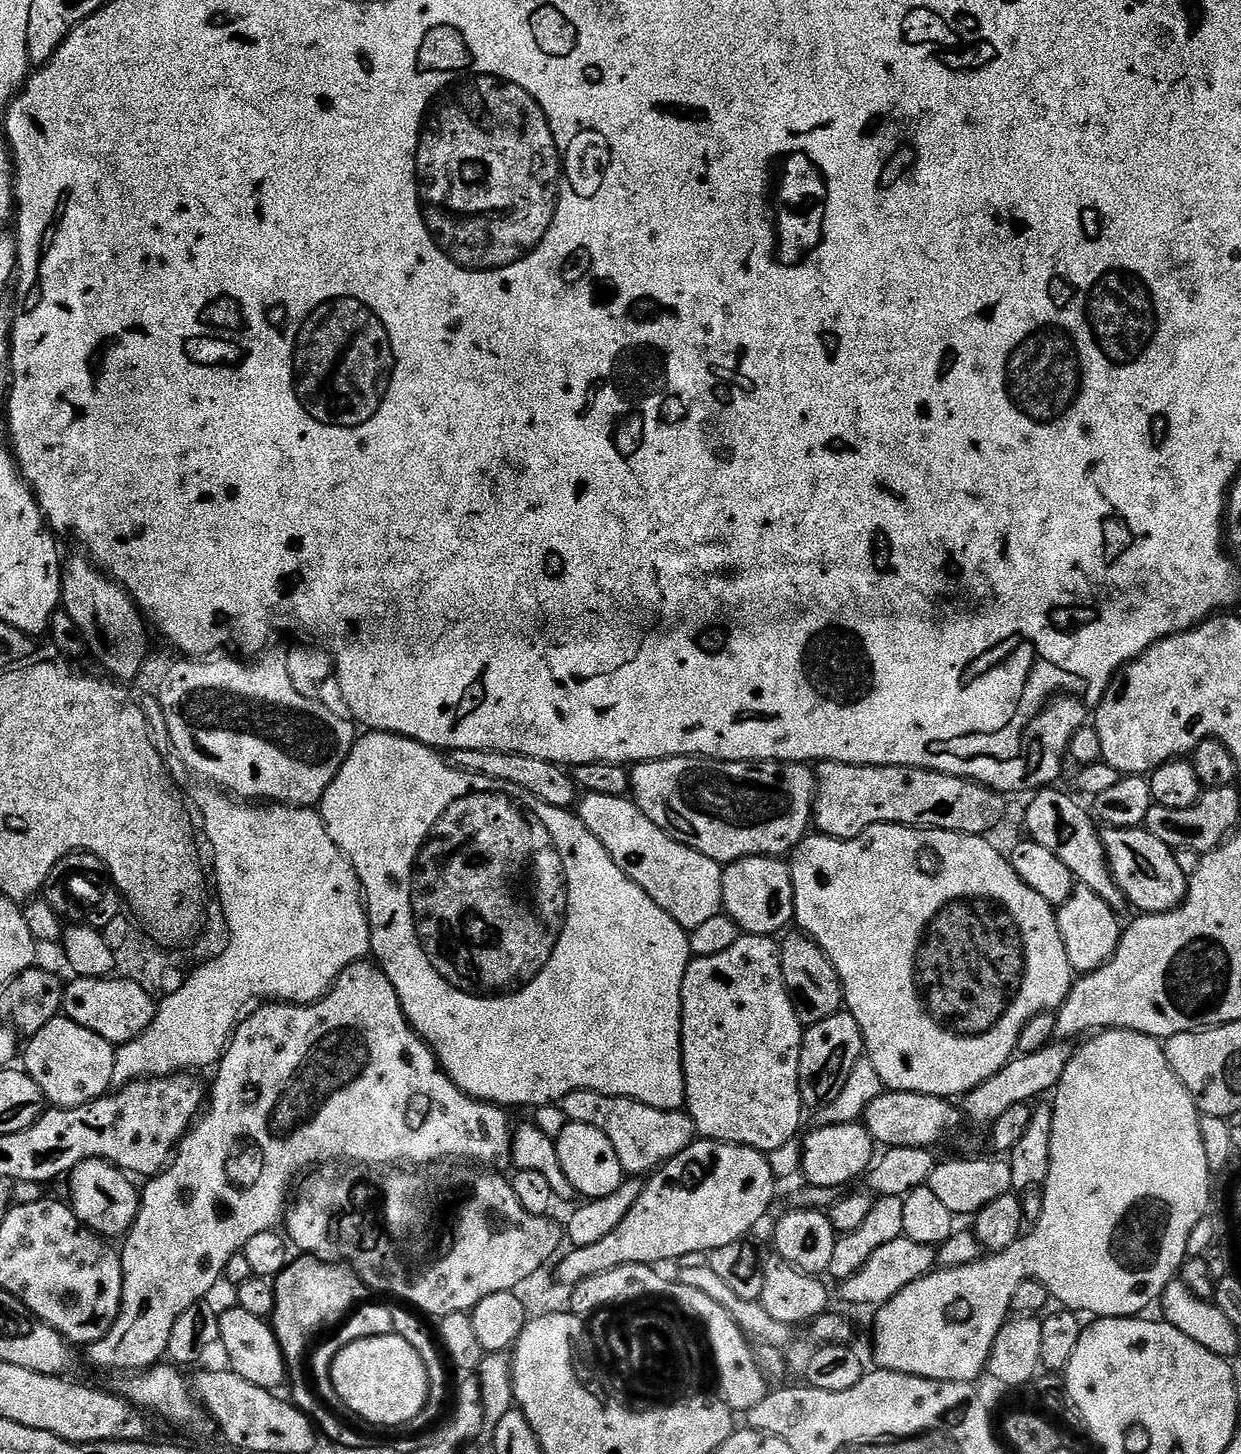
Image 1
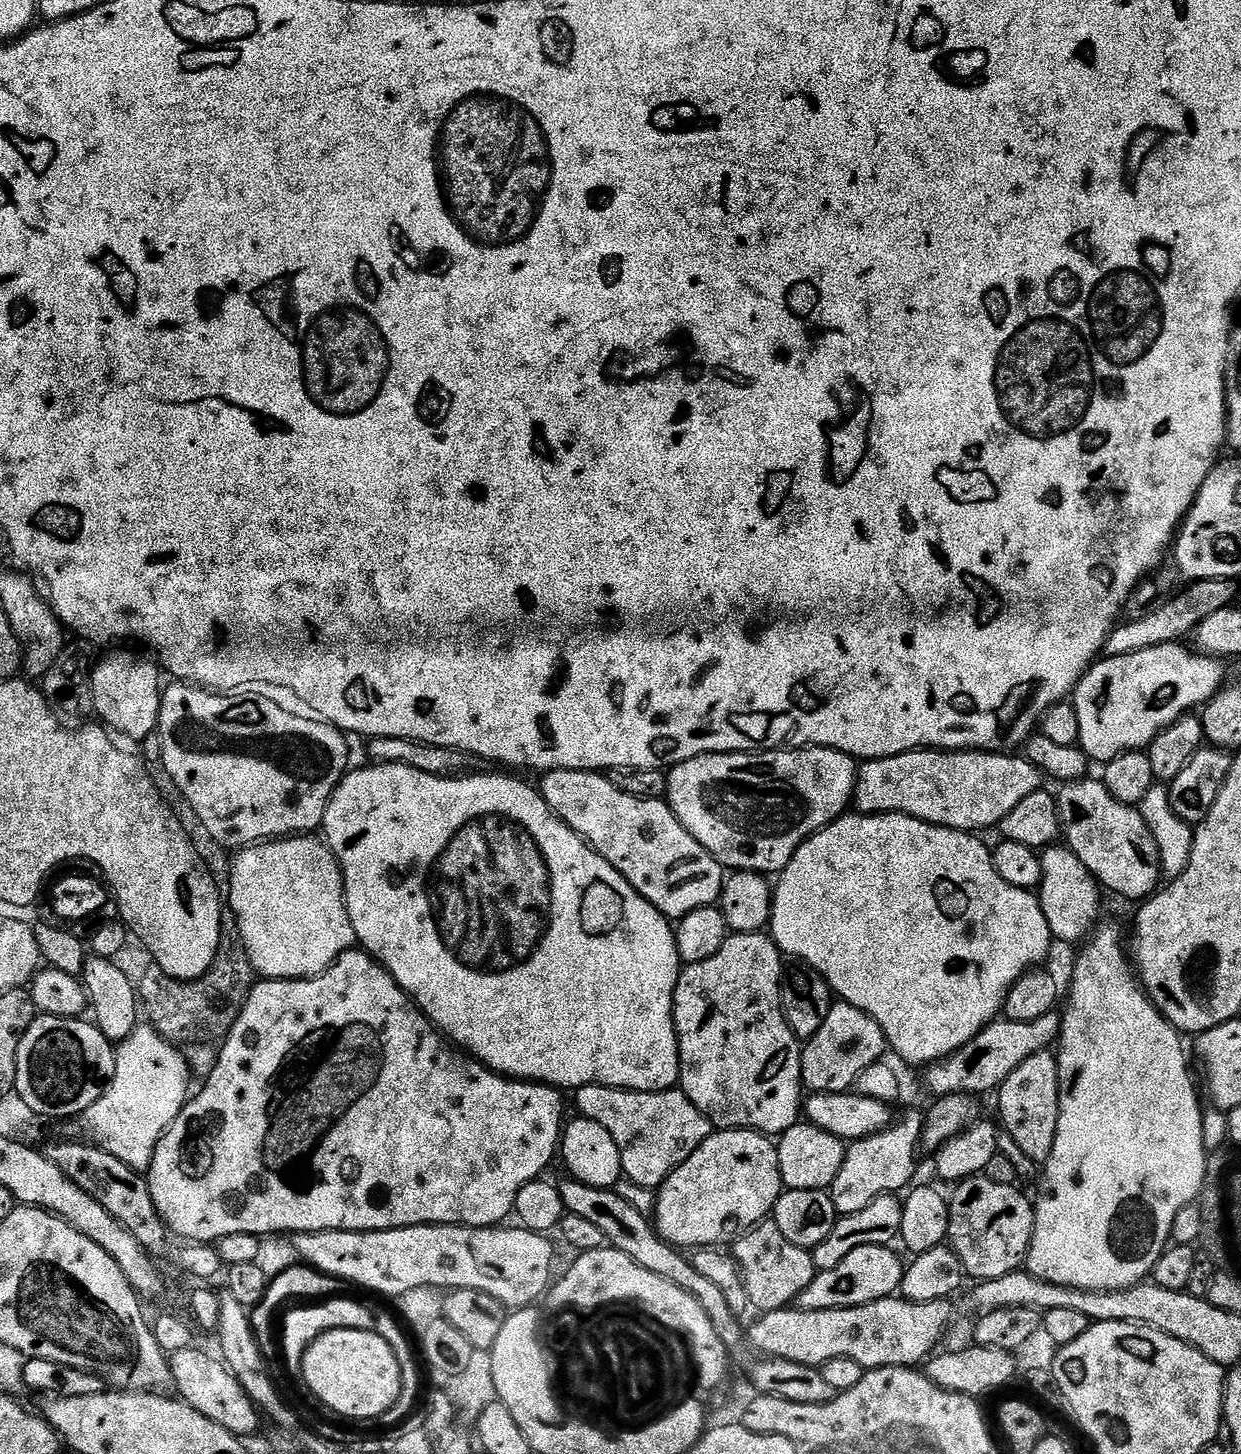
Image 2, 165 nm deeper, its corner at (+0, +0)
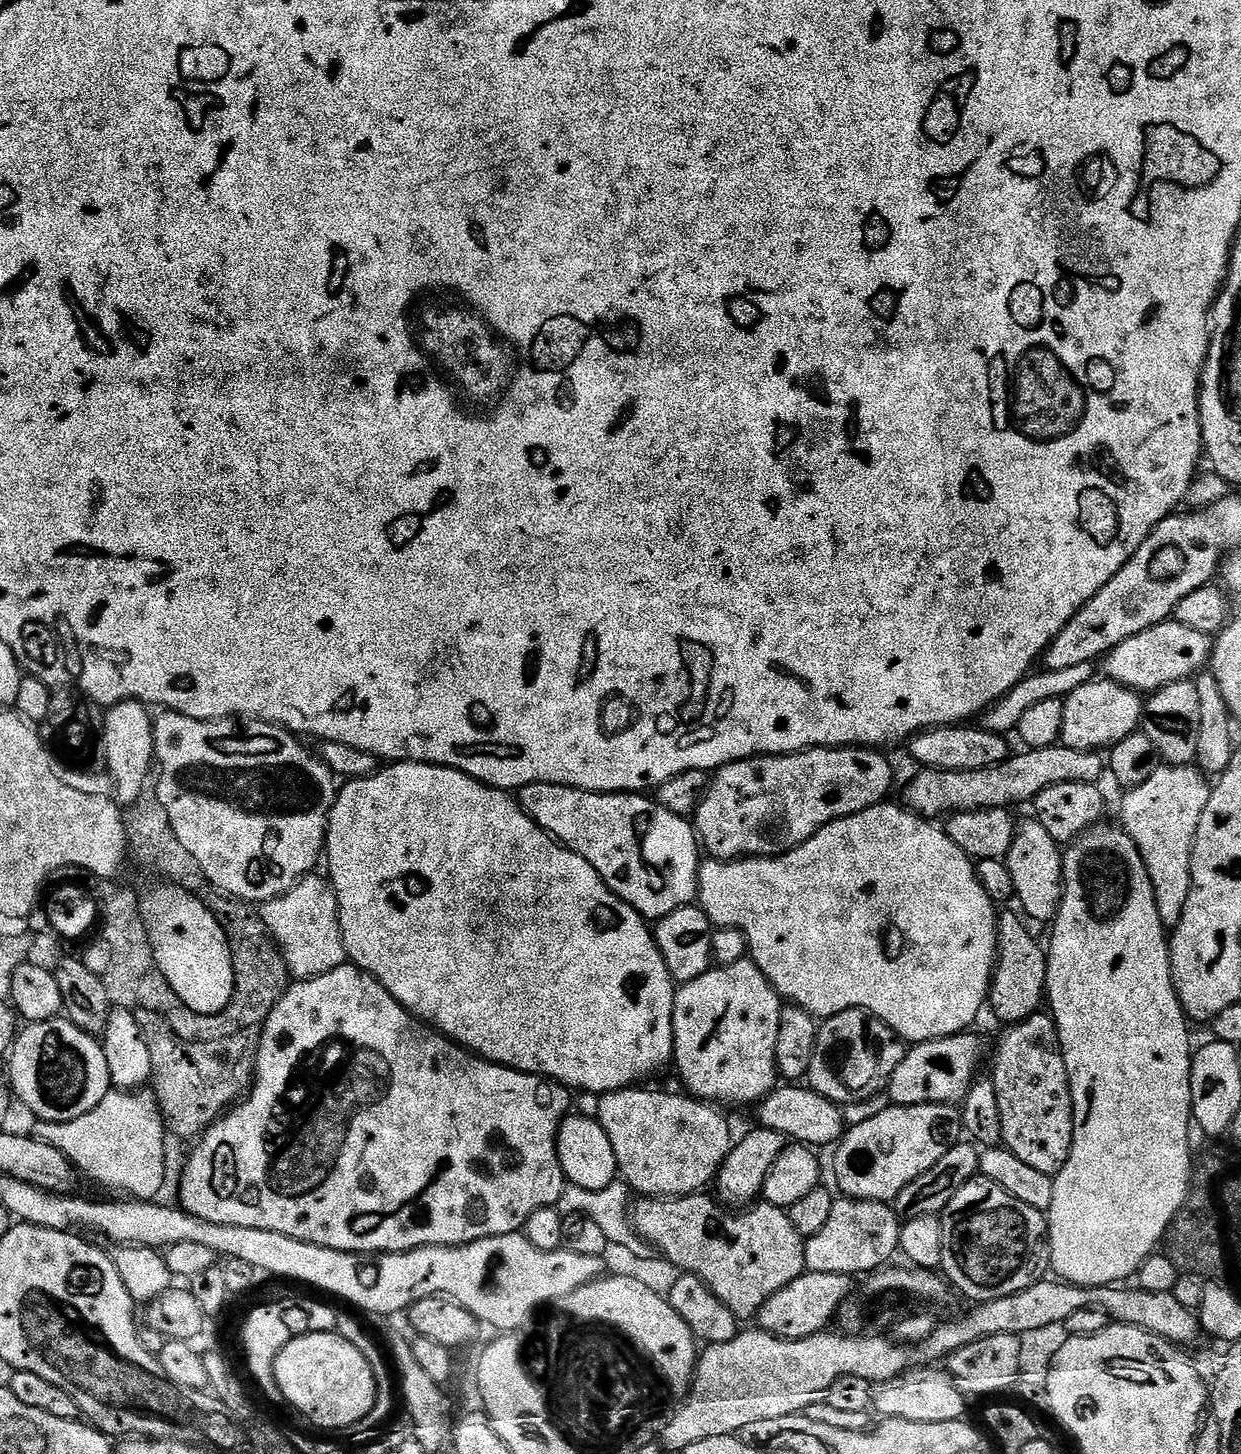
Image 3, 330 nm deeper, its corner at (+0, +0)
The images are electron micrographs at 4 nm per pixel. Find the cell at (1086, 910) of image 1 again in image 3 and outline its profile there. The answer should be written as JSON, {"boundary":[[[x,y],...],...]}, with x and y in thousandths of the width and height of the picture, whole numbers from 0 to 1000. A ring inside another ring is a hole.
{"boundary":[[[829,563],[826,567],[823,566],[815,574],[815,581],[812,583],[811,594],[814,598],[818,618],[822,618],[822,622],[825,624],[824,629],[829,633],[850,633],[851,627],[854,624],[854,616],[857,611],[857,590],[855,581],[844,573],[843,568],[840,568],[834,563]]]}

